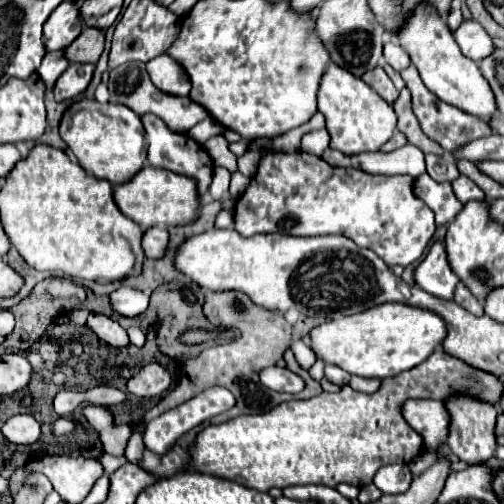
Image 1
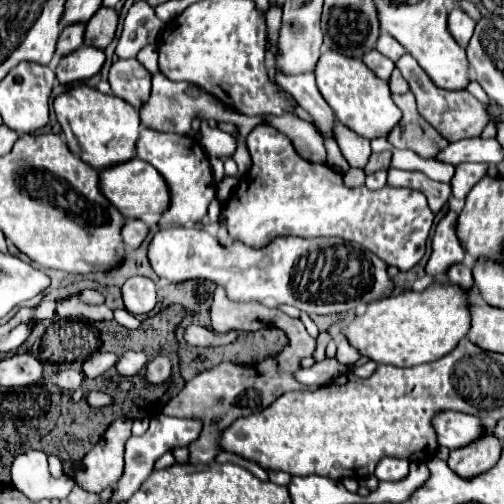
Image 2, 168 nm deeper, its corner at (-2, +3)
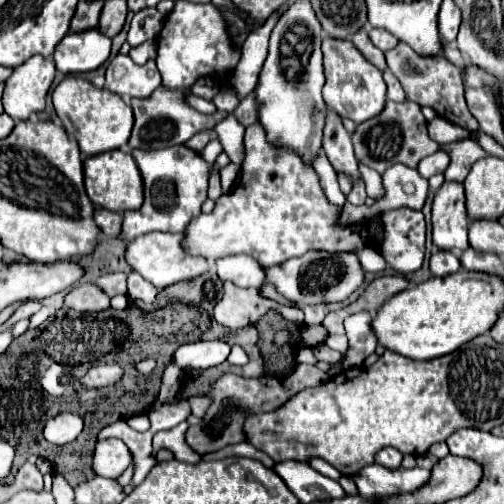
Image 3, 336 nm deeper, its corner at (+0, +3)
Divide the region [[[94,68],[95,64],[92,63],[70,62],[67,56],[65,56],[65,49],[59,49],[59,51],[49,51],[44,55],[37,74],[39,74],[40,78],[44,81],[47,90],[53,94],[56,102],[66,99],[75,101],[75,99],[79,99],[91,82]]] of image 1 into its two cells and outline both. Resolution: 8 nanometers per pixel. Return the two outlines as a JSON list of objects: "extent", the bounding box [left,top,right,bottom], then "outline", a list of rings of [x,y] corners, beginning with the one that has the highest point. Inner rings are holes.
[{"extent":[37,49,70,92],"outline":[[[59,49],[59,51],[49,51],[44,55],[42,64],[37,70],[37,74],[44,81],[49,92],[52,92],[54,83],[56,83],[58,77],[70,66],[70,61],[65,56],[65,49]]]},{"extent":[51,62,95,102],"outline":[[[71,62],[70,66],[65,69],[62,75],[58,77],[56,83],[54,83],[51,93],[56,102],[66,99],[70,101],[79,99],[93,78],[94,68],[95,64],[92,63]]]}]

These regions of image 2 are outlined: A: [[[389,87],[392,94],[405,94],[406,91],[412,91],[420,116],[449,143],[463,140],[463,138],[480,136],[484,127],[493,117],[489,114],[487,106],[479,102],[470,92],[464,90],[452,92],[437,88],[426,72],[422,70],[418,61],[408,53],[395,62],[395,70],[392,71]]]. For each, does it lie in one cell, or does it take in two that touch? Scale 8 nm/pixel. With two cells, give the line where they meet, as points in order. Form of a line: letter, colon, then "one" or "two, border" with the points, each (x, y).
A: two, border (395, 67), (398, 68), (409, 90)

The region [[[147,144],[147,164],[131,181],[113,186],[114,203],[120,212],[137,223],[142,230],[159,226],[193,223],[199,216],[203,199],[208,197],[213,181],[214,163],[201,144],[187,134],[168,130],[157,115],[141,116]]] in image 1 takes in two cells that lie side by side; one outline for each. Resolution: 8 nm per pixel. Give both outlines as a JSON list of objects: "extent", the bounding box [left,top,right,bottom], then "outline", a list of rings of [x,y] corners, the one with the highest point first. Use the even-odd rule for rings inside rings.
[{"extent":[141,114,215,199],"outline":[[[146,114],[141,116],[141,120],[145,132],[145,143],[147,144],[147,164],[191,178],[193,181],[196,181],[196,189],[201,199],[208,197],[215,166],[206,149],[187,134],[168,130],[164,121],[159,119],[157,115]]]},{"extent":[113,164,203,230],"outline":[[[144,164],[131,181],[113,186],[113,199],[120,212],[137,223],[142,230],[154,226],[169,228],[193,223],[203,205],[196,181],[150,164]]]}]

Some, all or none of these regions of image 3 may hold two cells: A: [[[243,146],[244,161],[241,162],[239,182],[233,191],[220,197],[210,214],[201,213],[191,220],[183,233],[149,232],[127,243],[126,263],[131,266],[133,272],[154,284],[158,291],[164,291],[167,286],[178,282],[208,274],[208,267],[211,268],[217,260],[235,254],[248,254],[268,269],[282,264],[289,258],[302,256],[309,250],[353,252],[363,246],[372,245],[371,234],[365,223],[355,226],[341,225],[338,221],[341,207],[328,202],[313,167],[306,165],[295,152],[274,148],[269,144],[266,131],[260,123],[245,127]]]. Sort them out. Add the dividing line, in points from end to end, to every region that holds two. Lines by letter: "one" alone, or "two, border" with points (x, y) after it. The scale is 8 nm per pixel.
A: two, border (183, 232), (182, 247), (190, 255), (202, 256), (210, 265)

